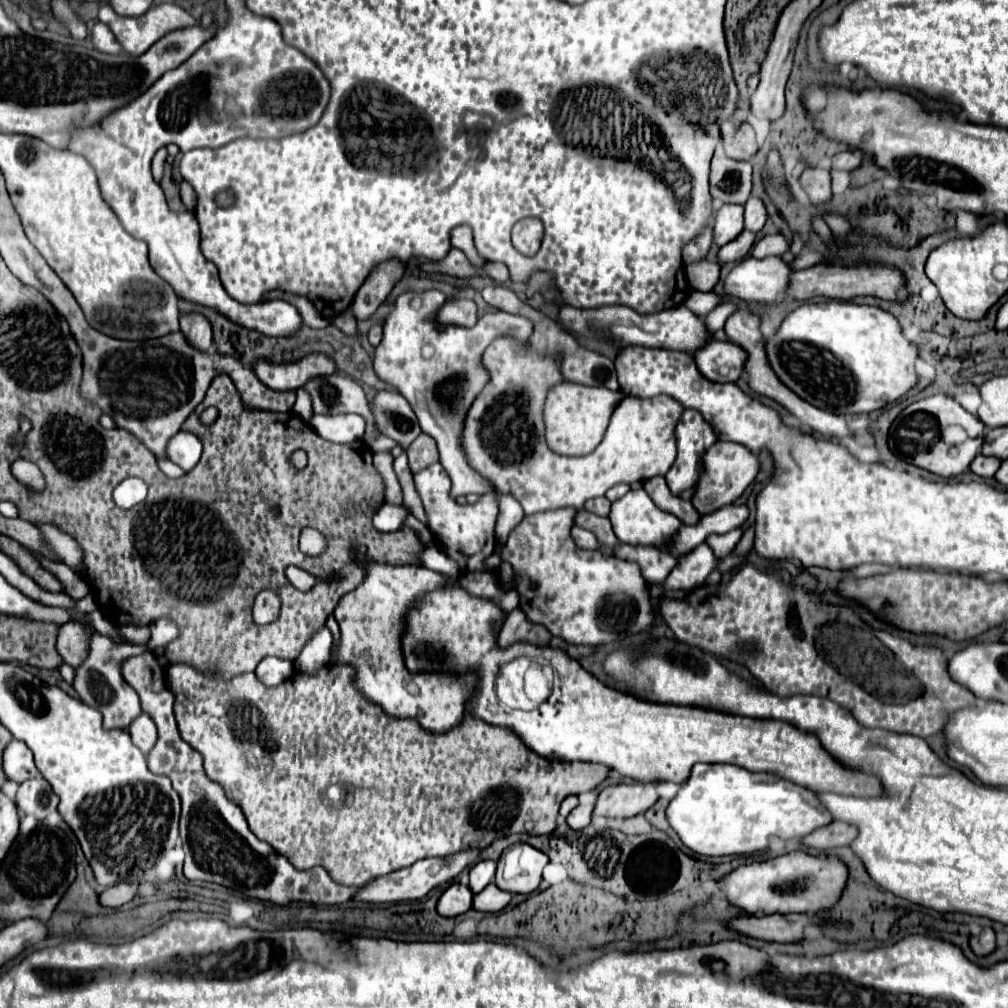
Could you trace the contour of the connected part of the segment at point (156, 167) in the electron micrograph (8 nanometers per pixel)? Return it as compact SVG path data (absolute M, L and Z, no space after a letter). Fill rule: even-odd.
M160 148L160 150L156 152L156 156L152 159L151 171L156 182L159 182L163 176L166 154L168 154L168 152L166 152L166 148Z

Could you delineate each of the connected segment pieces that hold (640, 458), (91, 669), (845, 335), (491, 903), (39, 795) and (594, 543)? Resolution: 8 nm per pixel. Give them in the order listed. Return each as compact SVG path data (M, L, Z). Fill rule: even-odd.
M498 336L482 354L482 362L490 370L490 382L468 412L462 446L470 466L486 476L500 492L512 494L522 504L524 514L566 506L582 508L586 500L604 496L614 484L644 482L654 476L664 476L666 472L664 478L670 492L680 496L684 490L698 484L702 458L718 440L716 432L710 430L710 424L700 412L690 408L684 410L684 406L670 396L648 400L628 396L616 406L608 430L596 450L586 456L552 454L544 436L544 402L550 388L564 382L560 354L542 354L530 348L528 340Z
M82 622L86 630L90 630L90 642L88 642L88 658L76 668L74 676L74 690L82 698L82 702L90 704L92 708L100 710L104 716L104 726L106 728L126 728L142 710L140 710L140 700L138 694L126 680L122 678L122 662L126 658L138 656L140 652L146 652L146 646L136 646L136 644L116 644L110 636L104 636L96 632L96 628L90 622Z
M830 300L822 304L802 304L792 310L780 328L766 338L766 354L772 370L794 394L818 408L828 408L836 414L862 414L874 412L900 396L916 384L914 360L918 348L908 342L896 318L876 306L864 306L844 300Z
M492 882L492 884L488 884L480 894L474 896L474 906L472 906L472 908L480 910L480 912L500 912L502 908L508 906L510 898L512 898L510 892L498 888L498 886Z
M34 778L20 784L18 794L16 794L16 804L26 814L32 814L38 820L42 820L46 818L48 812L56 810L58 796L54 794L54 790L44 778Z
M572 526L572 540L576 542L578 548L584 548L584 550L596 550L598 548L598 540L596 536L586 530L586 528L580 528L580 526Z

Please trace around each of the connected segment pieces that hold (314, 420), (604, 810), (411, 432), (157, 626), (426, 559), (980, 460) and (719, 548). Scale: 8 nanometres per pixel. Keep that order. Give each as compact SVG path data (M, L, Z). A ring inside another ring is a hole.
M313 414L310 422L313 431L330 442L354 442L362 440L365 432L366 422L362 416L357 414L323 415Z
M622 782L614 786L606 786L594 808L594 816L606 816L606 818L632 818L644 810L648 810L656 800L658 792L656 788L662 782Z
M378 390L370 408L378 430L384 436L396 440L404 450L422 432L414 410L406 402L406 398L396 390Z
M168 618L156 620L154 624L150 624L150 630L152 630L152 638L148 642L148 648L150 650L156 650L160 646L166 646L168 642L172 642L178 636L176 624L172 620L168 620Z
M426 546L426 548L422 548L422 552L418 554L418 558L420 558L420 562L426 566L426 568L430 568L430 570L436 570L436 572L440 572L440 574L454 574L454 572L458 572L456 570L456 562L452 562L450 558L446 558L446 556L442 556L442 552L438 552L438 548L436 546Z
M978 454L976 460L970 464L970 470L982 478L992 478L998 468L1000 468L1000 460L984 454Z
M734 528L734 530L730 530L726 534L720 534L720 536L718 534L708 536L706 544L716 552L716 556L726 556L730 550L736 548L740 538L742 538L742 528Z

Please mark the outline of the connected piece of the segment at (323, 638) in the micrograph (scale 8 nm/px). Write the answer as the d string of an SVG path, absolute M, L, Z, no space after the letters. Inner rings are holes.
M322 626L318 632L314 632L314 636L310 636L310 640L302 648L300 656L294 660L294 668L302 670L302 672L316 672L322 666L326 666L330 660L332 640L334 640L334 636L332 636L330 628Z

